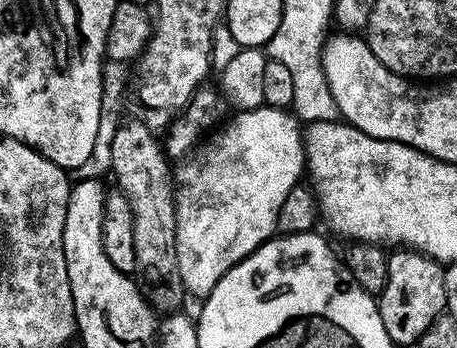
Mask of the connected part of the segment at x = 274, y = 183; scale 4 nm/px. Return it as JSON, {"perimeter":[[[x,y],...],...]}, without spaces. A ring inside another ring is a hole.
{"perimeter":[[[265,105],[234,115],[197,143],[191,155],[174,171],[178,273],[184,275],[184,289],[189,296],[209,295],[214,285],[218,285],[218,281],[222,281],[222,277],[226,277],[226,273],[234,269],[234,265],[241,263],[277,234],[276,222],[282,209],[282,201],[286,201],[286,193],[290,193],[290,189],[301,182],[306,171],[304,131],[300,120],[291,110]]]}

